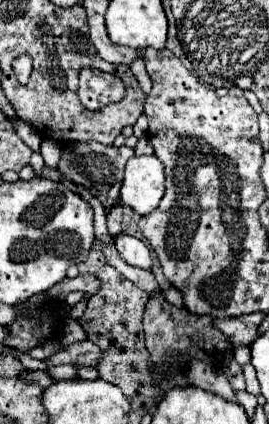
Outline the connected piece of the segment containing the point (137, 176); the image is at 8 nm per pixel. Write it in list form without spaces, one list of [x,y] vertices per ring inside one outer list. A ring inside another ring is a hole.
[[[131,157],[125,167],[125,179],[121,185],[121,201],[139,215],[147,215],[157,209],[165,195],[163,163],[155,157]]]

